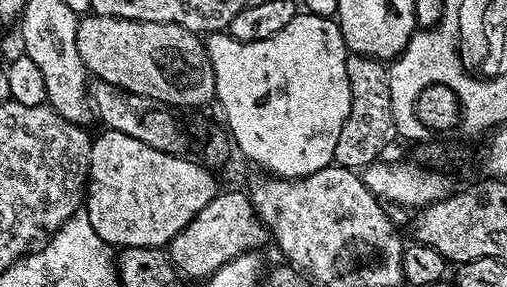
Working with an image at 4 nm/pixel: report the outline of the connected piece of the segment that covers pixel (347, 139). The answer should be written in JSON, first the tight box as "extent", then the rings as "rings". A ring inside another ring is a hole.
{"extent":[332,53,397,171],"rings":[[[353,53],[346,59],[346,79],[350,79],[350,115],[346,115],[332,159],[337,165],[362,171],[381,160],[392,141],[397,140],[394,107],[390,107],[388,65],[373,57]]]}

